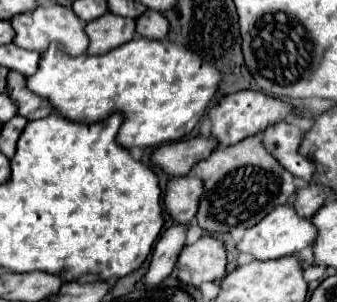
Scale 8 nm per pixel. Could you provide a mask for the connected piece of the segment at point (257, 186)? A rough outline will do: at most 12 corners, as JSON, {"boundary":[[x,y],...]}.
{"boundary":[[259,136],[215,148],[197,222],[251,228],[295,194]]}

